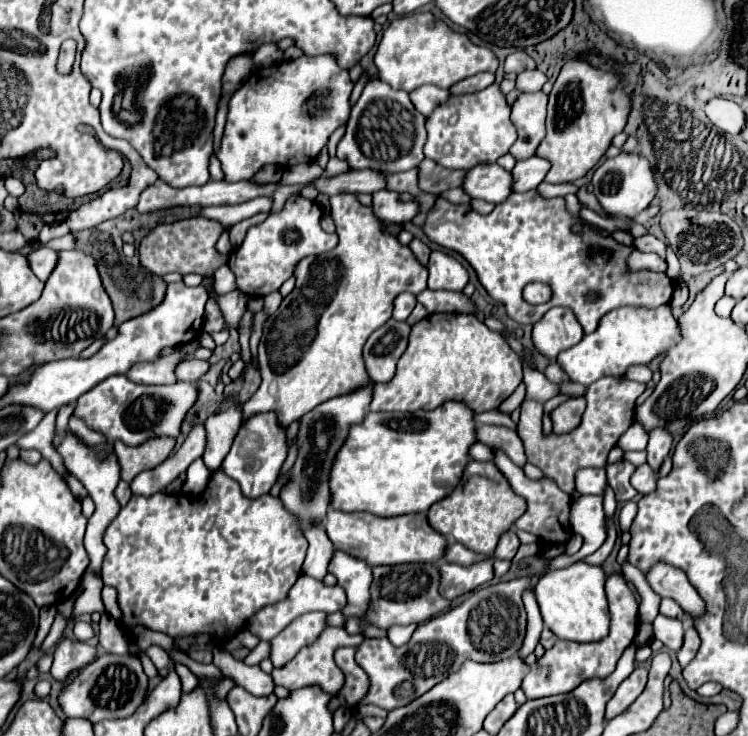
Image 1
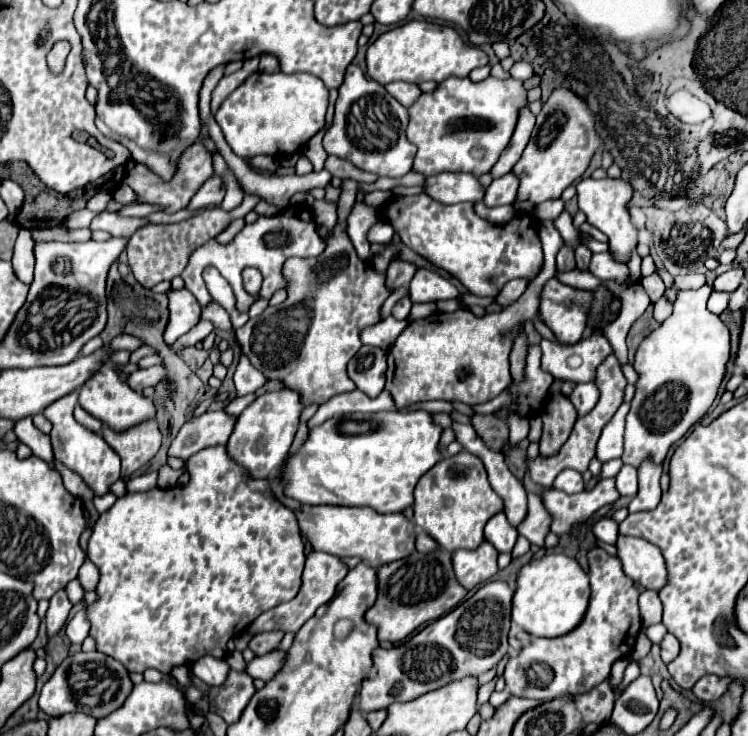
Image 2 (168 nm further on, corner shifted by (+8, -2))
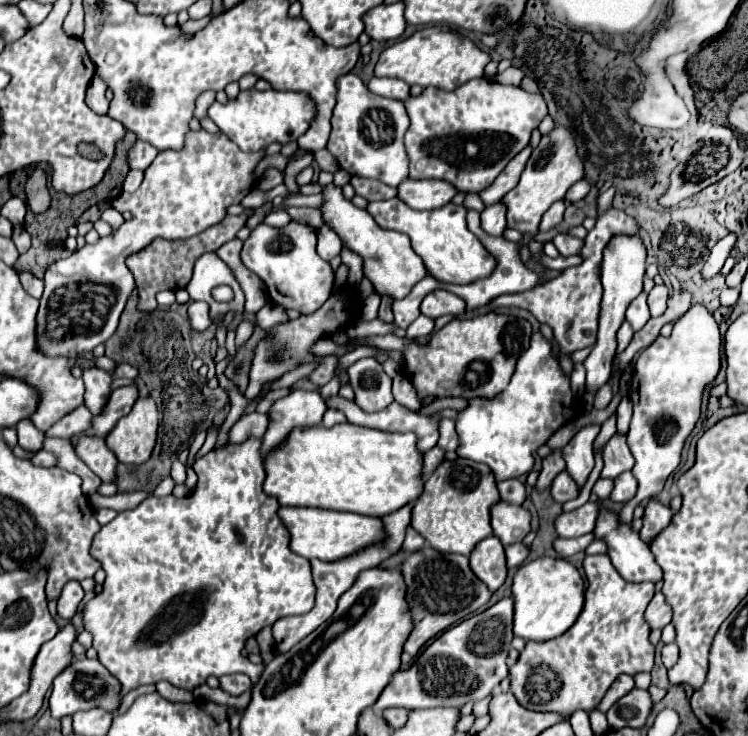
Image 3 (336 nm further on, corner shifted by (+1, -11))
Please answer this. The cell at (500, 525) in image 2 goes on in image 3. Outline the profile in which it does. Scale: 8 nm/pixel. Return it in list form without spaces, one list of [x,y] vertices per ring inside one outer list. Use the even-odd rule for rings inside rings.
[[[498,501],[490,509],[490,525],[494,535],[504,543],[518,543],[530,533],[532,515],[522,505],[512,505],[506,501]]]

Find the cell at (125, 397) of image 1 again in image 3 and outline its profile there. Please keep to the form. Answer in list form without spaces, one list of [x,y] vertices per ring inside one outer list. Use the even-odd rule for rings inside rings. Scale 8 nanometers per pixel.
[[[90,367],[90,369],[84,369],[82,379],[86,385],[84,405],[90,409],[92,415],[98,415],[98,411],[106,405],[106,399],[110,395],[112,377],[108,371],[104,371],[100,367]]]

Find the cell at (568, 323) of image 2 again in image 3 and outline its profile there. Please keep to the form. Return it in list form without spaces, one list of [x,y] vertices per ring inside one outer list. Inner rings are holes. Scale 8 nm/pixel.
[[[608,189],[596,201],[598,221],[596,221],[596,227],[592,231],[588,231],[588,235],[584,237],[584,245],[578,253],[582,257],[580,265],[564,269],[558,277],[550,279],[548,283],[544,283],[540,287],[534,287],[534,289],[524,291],[524,293],[500,295],[489,305],[479,307],[473,311],[466,311],[458,315],[457,318],[471,319],[498,307],[522,307],[522,309],[528,309],[540,323],[548,323],[552,327],[554,339],[560,347],[562,361],[566,365],[570,361],[572,351],[592,347],[594,345],[594,335],[596,335],[596,329],[598,329],[598,307],[600,307],[600,299],[602,299],[602,283],[600,283],[602,251],[612,237],[616,237],[616,235],[638,235],[638,231],[640,231],[638,223],[630,215],[612,207],[612,195],[614,195],[614,191]]]

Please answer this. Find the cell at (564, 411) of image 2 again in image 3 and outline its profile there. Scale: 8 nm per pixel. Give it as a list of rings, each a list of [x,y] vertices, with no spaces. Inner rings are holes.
[[[560,449],[554,451],[552,455],[548,455],[544,461],[542,461],[542,471],[540,471],[540,477],[538,477],[538,483],[536,483],[536,489],[538,491],[544,491],[552,485],[554,477],[566,469],[566,463],[560,455]]]

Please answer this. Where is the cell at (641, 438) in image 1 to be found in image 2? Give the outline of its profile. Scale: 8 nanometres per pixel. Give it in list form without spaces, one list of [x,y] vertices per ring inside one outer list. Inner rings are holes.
[[[629,402],[621,404],[609,424],[603,428],[601,438],[597,442],[597,460],[607,462],[619,458],[623,454],[623,430],[625,430],[625,416],[629,412]]]

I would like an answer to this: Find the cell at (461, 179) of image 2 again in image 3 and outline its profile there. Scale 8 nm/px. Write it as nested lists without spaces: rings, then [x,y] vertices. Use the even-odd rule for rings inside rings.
[[[406,177],[398,185],[398,199],[402,199],[412,209],[438,209],[452,201],[456,195],[450,183],[438,179],[410,179]]]

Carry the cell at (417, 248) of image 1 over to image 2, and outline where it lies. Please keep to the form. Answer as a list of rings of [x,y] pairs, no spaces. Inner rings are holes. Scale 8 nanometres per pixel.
[[[395,258],[395,260],[389,264],[389,268],[387,268],[387,282],[389,282],[389,286],[391,286],[393,290],[399,288],[399,286],[409,286],[415,270],[417,270],[415,264],[405,262],[405,260],[401,260],[401,258]]]

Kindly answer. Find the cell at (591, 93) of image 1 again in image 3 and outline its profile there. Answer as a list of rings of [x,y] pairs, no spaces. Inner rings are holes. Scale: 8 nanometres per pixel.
[[[554,127],[554,131],[546,137],[542,137],[540,145],[534,149],[534,153],[528,159],[528,165],[520,177],[520,183],[502,197],[502,205],[506,207],[506,219],[508,229],[516,229],[522,235],[536,237],[538,235],[538,221],[548,211],[548,207],[564,199],[568,187],[572,187],[578,179],[584,177],[582,161],[576,153],[576,143],[570,131],[562,131],[562,127]]]

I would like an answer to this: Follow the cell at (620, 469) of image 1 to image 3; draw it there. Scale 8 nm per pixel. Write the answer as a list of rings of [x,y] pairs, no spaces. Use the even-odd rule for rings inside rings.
[[[590,501],[570,513],[562,513],[556,519],[558,535],[562,539],[572,539],[590,533],[596,523],[596,513],[598,513],[598,503],[590,503]]]

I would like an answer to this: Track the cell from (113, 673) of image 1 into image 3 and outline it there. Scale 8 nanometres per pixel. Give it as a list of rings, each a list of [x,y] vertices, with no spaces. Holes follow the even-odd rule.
[[[76,659],[70,663],[56,679],[50,695],[52,717],[62,719],[64,715],[74,715],[78,711],[88,711],[94,707],[104,707],[110,713],[116,713],[120,707],[120,687],[118,681],[98,659]]]

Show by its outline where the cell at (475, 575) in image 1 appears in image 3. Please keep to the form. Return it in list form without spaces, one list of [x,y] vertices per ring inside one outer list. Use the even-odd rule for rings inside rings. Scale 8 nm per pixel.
[[[494,535],[482,539],[470,553],[470,567],[490,591],[496,591],[506,579],[506,555],[500,539]]]

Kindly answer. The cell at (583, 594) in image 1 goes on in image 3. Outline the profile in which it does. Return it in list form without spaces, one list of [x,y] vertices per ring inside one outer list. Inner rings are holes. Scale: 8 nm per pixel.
[[[538,557],[520,565],[514,583],[514,635],[530,641],[548,641],[566,633],[584,607],[584,581],[578,569],[562,557]]]

